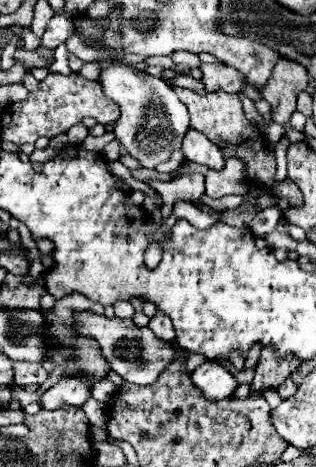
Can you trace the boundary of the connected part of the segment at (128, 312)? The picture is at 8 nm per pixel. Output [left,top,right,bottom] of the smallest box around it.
[114,301,134,319]

